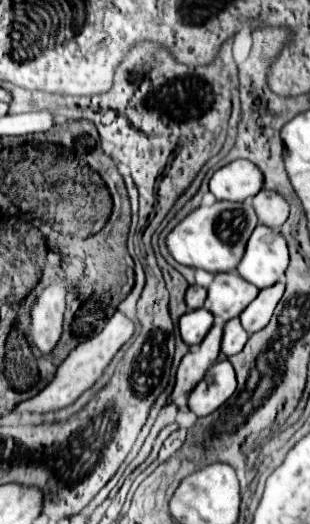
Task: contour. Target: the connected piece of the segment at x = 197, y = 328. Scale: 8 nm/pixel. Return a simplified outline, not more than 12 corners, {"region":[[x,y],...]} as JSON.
{"region":[[188,311],[180,317],[180,337],[198,345],[212,327],[212,313]]}

